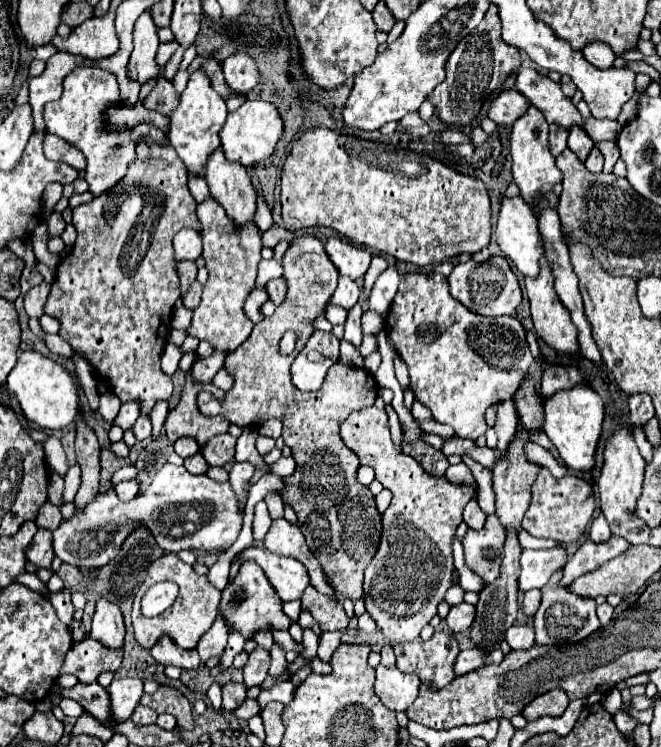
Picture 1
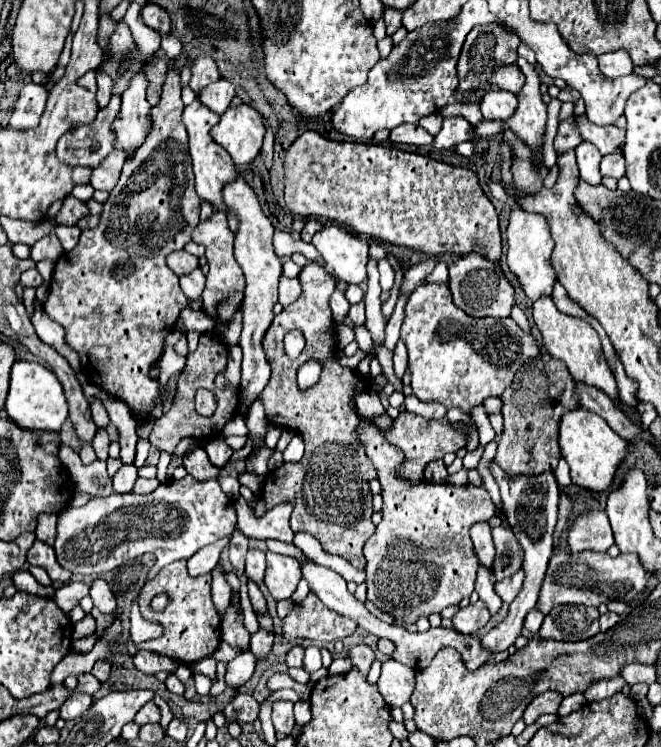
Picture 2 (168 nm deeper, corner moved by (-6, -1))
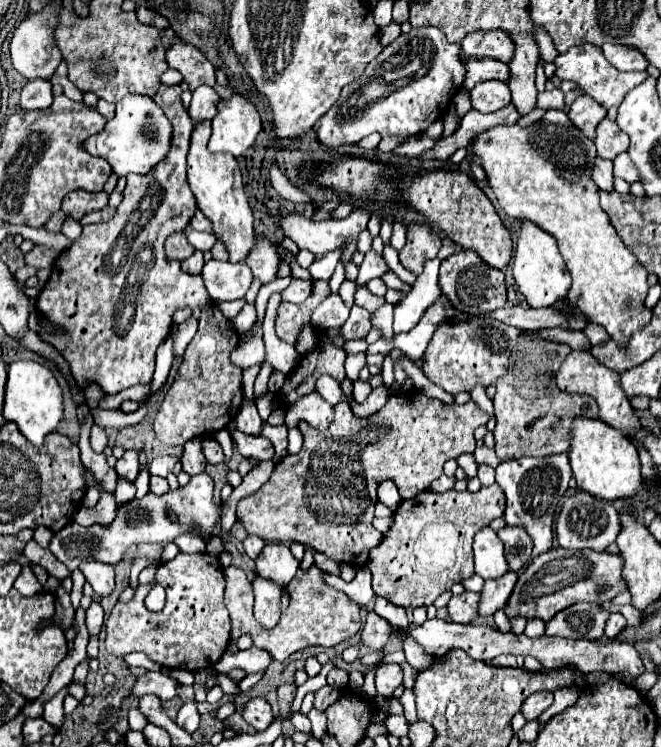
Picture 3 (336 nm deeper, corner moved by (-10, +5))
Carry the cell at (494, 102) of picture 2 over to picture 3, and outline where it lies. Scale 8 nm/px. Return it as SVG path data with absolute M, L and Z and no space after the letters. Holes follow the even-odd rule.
M499 80L483 82L471 90L471 104L479 112L495 112L511 104L511 90Z

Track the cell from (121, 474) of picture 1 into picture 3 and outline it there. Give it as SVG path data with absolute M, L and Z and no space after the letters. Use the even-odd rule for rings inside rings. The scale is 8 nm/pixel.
M159 456L159 458L155 458L150 465L150 474L155 474L155 476L167 476L171 470L173 470L173 466L177 464L177 456Z

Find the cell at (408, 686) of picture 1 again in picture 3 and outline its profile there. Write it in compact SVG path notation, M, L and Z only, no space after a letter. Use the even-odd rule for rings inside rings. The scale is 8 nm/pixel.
M383 664L375 670L377 696L393 696L395 688L403 682L403 670L399 664Z

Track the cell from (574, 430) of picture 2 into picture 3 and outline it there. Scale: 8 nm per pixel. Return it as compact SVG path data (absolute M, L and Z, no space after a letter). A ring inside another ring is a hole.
M577 416L571 426L571 446L569 460L573 468L573 476L577 486L583 492L589 492L597 498L615 500L629 498L637 492L641 484L641 462L637 454L637 446L625 438L623 432L605 424L599 418L583 418Z

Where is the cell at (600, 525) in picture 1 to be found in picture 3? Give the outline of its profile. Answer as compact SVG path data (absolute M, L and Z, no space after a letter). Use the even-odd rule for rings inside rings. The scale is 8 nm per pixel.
M577 492L569 498L563 500L559 518L555 522L555 534L557 534L557 542L561 548L569 548L569 550L581 550L581 548L593 548L597 552L607 550L609 544L615 542L617 534L619 534L619 514L617 510L591 494L585 492Z

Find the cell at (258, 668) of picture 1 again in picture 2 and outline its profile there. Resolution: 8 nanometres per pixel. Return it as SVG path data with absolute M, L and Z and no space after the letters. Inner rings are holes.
M259 628L253 636L251 636L251 652L257 656L257 658L267 658L269 652L271 652L271 646L273 646L273 640L275 640L275 634L265 630L265 628Z

